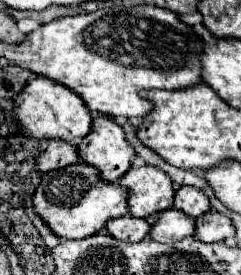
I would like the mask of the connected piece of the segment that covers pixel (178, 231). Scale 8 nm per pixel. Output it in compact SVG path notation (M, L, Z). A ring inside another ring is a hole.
M175 207L149 215L147 223L151 225L149 237L159 243L175 243L187 235L193 235L195 231L195 221L185 217L185 213Z

